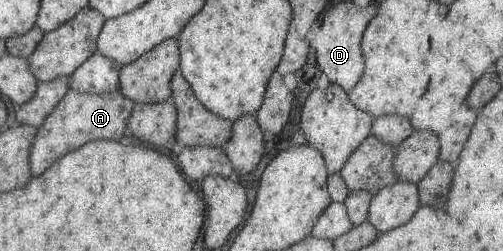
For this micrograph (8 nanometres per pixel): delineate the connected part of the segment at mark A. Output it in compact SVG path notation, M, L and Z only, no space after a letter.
M70 89L60 101L60 105L39 128L36 142L32 147L32 174L34 177L44 174L55 161L67 153L79 149L86 143L97 140L119 141L129 127L134 107L134 99L128 98L120 89L102 94L84 94Z

